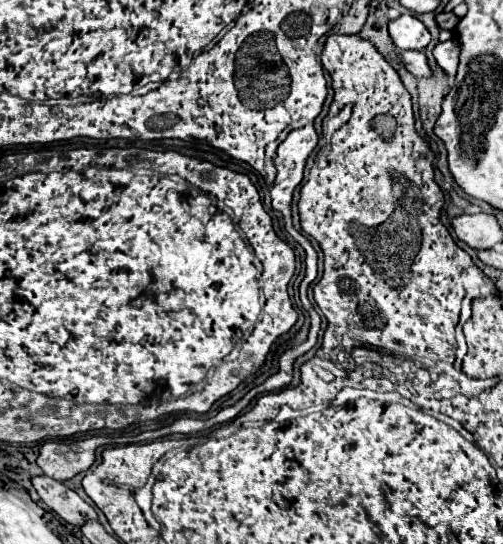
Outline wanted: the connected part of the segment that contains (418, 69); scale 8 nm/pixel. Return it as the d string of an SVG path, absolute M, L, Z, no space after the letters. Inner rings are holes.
M403 51L401 53L401 61L405 65L405 69L409 73L413 73L415 77L423 77L423 75L431 75L431 69L427 65L427 57L423 51Z

